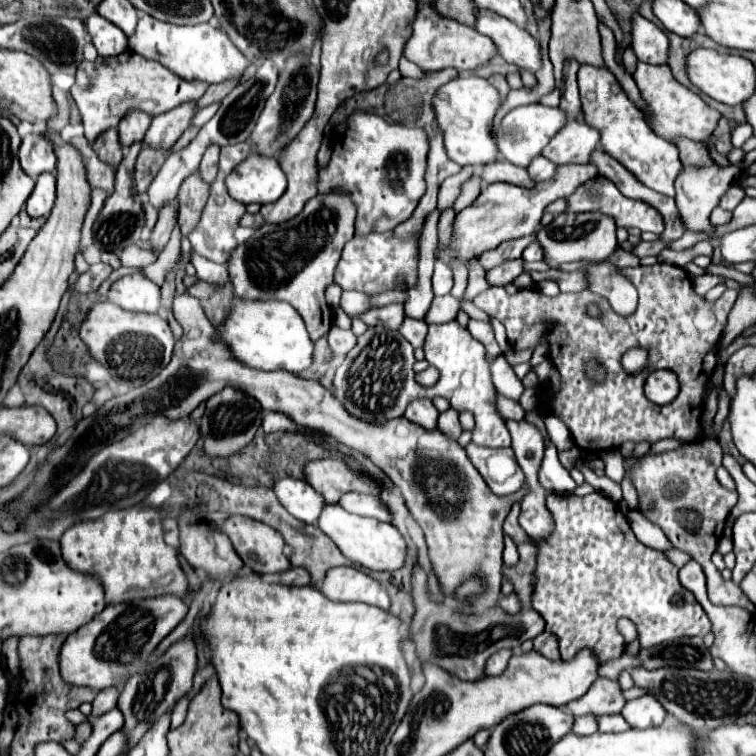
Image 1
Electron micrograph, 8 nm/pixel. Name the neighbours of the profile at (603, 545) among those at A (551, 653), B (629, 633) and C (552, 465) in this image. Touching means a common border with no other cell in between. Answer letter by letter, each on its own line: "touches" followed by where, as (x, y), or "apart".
A: touches (556, 642)
B: touches (632, 623)
C: touches (560, 494)

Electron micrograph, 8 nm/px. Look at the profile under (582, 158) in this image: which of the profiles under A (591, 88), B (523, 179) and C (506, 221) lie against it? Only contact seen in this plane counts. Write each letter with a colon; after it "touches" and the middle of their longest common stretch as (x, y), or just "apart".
A: touches (593, 128)
B: apart
C: touches (574, 164)

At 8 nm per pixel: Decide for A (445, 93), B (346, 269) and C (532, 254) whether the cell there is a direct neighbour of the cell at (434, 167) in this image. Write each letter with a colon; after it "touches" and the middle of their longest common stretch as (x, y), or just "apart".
A: touches (445, 145)
B: touches (401, 237)
C: apart

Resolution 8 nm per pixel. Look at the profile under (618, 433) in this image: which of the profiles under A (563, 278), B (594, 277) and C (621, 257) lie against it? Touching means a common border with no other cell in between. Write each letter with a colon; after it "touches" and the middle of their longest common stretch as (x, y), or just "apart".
A: touches (572, 291)
B: touches (610, 304)
C: touches (630, 267)

